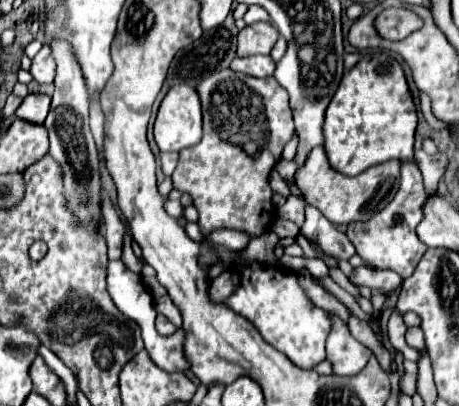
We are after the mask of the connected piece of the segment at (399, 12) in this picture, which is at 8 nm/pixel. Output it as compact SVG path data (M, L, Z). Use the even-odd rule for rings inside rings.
M386 8L384 12L378 14L374 26L382 38L398 42L412 34L414 30L418 30L422 26L422 20L418 14L406 8Z

